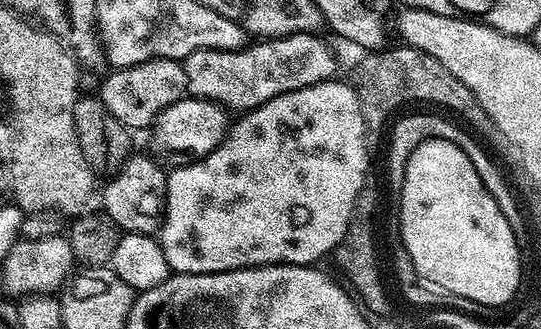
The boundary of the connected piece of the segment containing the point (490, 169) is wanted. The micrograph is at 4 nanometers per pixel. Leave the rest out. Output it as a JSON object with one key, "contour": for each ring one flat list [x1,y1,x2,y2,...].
{"contour":[[430,113,429,115,406,115,394,127,394,132,390,135,390,179,394,185,401,185,404,181,404,173,406,172,406,159,416,149,416,145,420,145,429,139,439,139,440,141,452,141,452,145,456,145,456,149,461,149,464,157,468,157,468,161,472,161,472,169,476,169,476,173,480,173,480,181,484,181,484,189,488,189,488,193,492,197,492,201,496,201,496,205,500,209,500,213,506,211,504,217,508,221,508,225,514,223,514,227,518,227,518,231,522,231,522,223,518,223,518,211,514,211,514,203,510,203,510,197,515,192,511,185,506,184,506,179,502,176,502,171,497,167,495,160,488,154,485,146,481,146,473,139,471,132,464,129,462,134,458,135,462,127,456,131,454,129,459,125,457,122,445,118,442,123,438,120,442,117,438,113]]}

